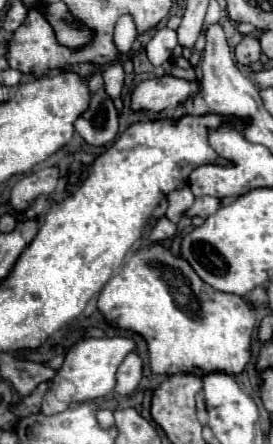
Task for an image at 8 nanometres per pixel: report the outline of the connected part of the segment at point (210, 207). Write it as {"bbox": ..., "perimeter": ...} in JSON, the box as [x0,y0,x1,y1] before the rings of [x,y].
{"bbox":[185,197,219,219],"perimeter":[[[199,197],[199,199],[195,199],[195,203],[191,205],[191,209],[185,211],[185,215],[187,215],[187,217],[199,215],[199,217],[207,219],[207,217],[213,215],[217,209],[219,209],[219,199],[215,199],[215,197]]]}

